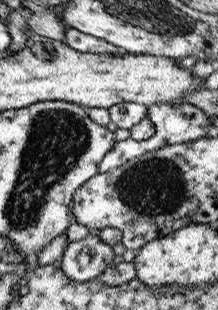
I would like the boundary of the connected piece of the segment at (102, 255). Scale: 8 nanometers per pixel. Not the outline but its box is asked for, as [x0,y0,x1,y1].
[60,235,115,282]

